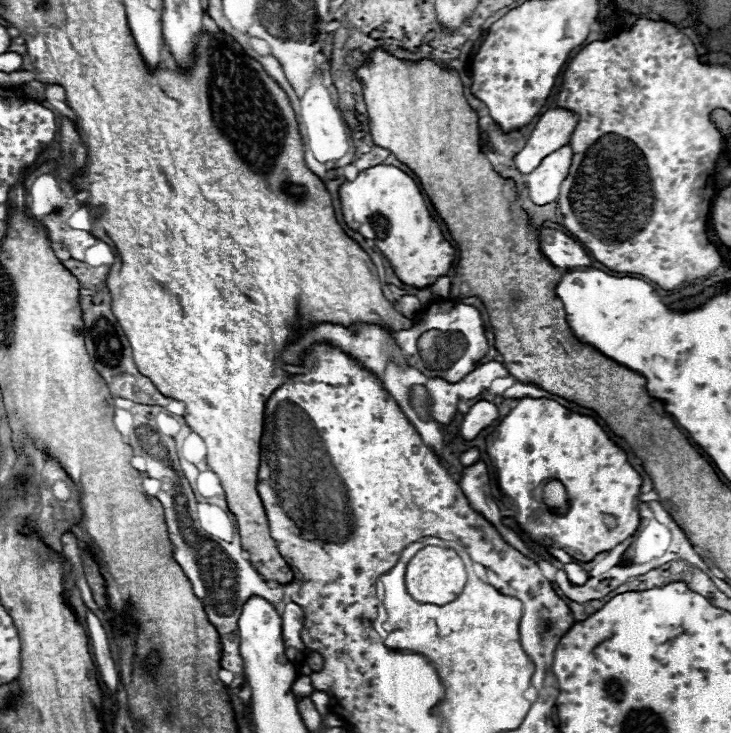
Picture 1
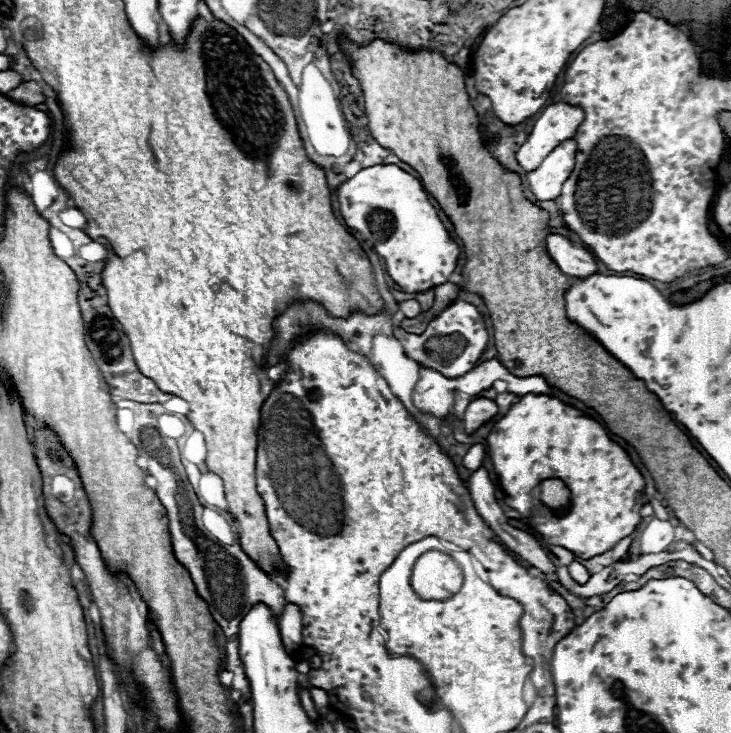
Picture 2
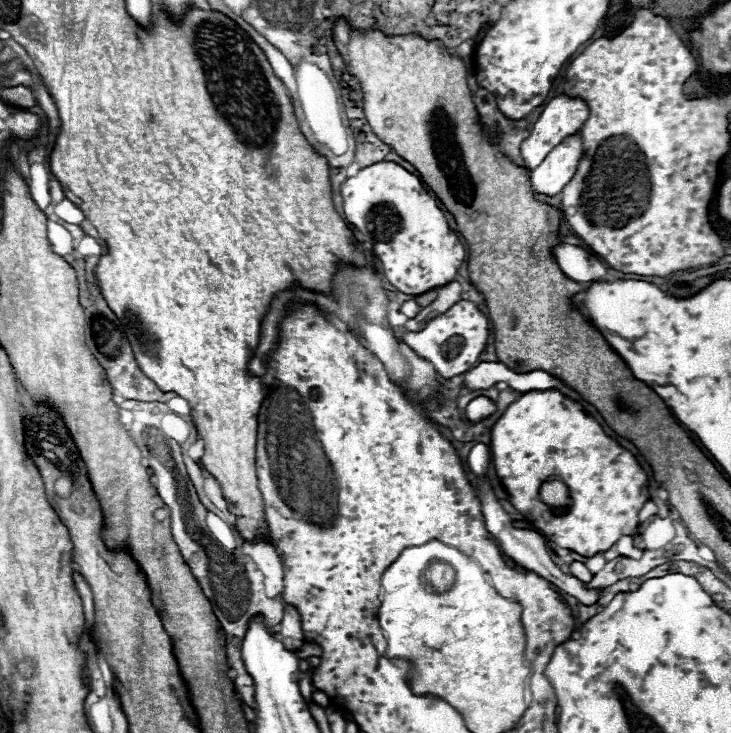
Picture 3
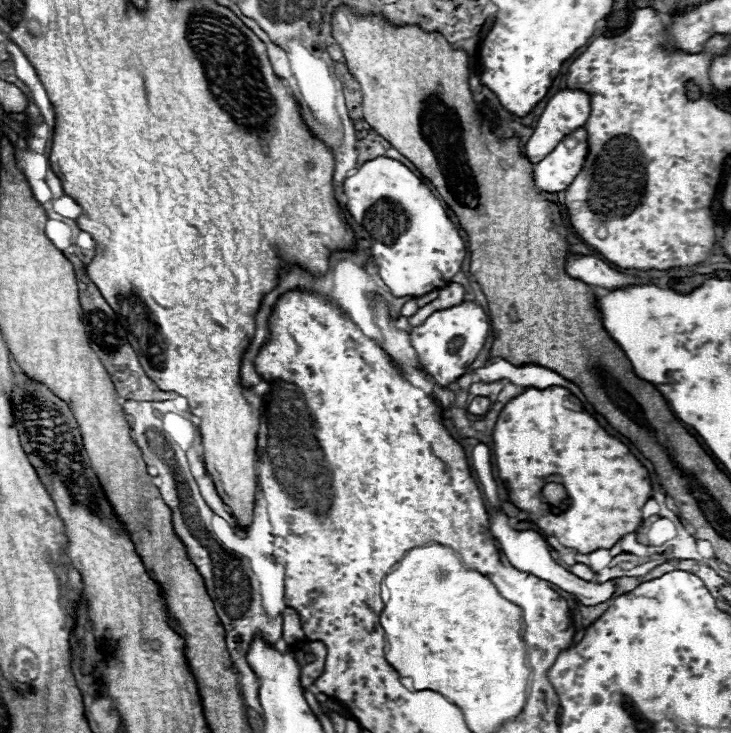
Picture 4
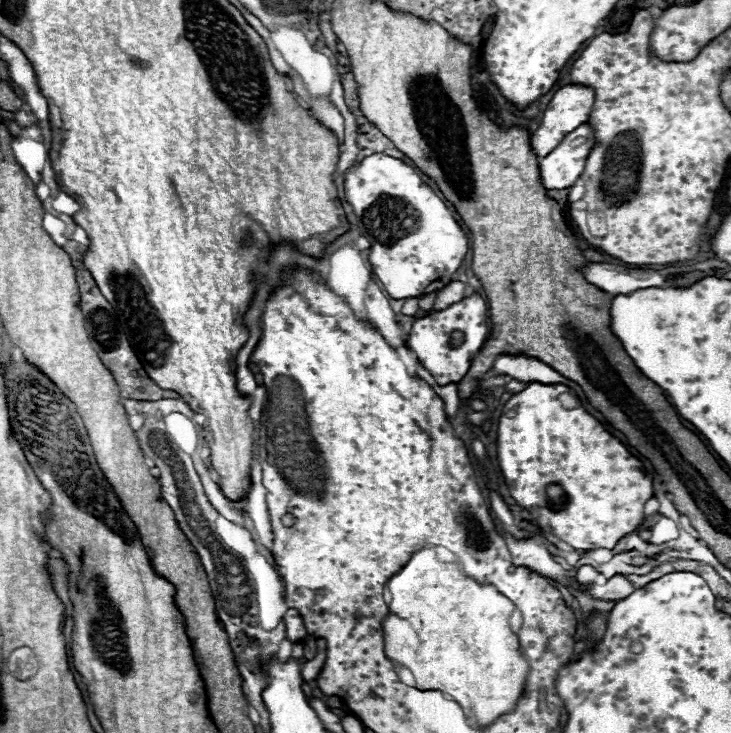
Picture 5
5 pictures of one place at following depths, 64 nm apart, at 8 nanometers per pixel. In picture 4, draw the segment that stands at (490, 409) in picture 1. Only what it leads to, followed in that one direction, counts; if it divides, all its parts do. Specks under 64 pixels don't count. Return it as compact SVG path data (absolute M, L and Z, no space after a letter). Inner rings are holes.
M476 396L470 404L468 404L468 414L474 414L474 416L482 416L486 412L490 412L492 408L492 402L484 396Z

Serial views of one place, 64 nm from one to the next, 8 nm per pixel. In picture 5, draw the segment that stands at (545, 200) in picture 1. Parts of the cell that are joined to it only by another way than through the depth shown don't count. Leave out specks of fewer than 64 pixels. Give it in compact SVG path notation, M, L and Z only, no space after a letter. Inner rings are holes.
M588 124L572 130L546 158L538 160L542 186L546 190L570 188L584 172L584 164L592 146L592 128Z

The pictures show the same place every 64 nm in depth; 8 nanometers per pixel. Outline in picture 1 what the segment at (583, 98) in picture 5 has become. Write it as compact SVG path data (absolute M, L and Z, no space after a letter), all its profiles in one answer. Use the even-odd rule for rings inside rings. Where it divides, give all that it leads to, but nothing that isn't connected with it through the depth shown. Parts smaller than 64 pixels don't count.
M552 108L540 116L522 152L516 154L514 162L522 174L532 172L540 166L544 156L552 154L556 148L568 144L576 126L576 116L564 108Z

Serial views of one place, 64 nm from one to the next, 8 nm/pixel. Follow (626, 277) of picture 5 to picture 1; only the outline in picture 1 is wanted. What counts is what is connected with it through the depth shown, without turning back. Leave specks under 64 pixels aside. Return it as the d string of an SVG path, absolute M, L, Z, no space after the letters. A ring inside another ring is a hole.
M540 226L538 230L540 250L550 260L552 266L568 270L568 268L582 268L590 266L590 258L584 246L560 230Z

